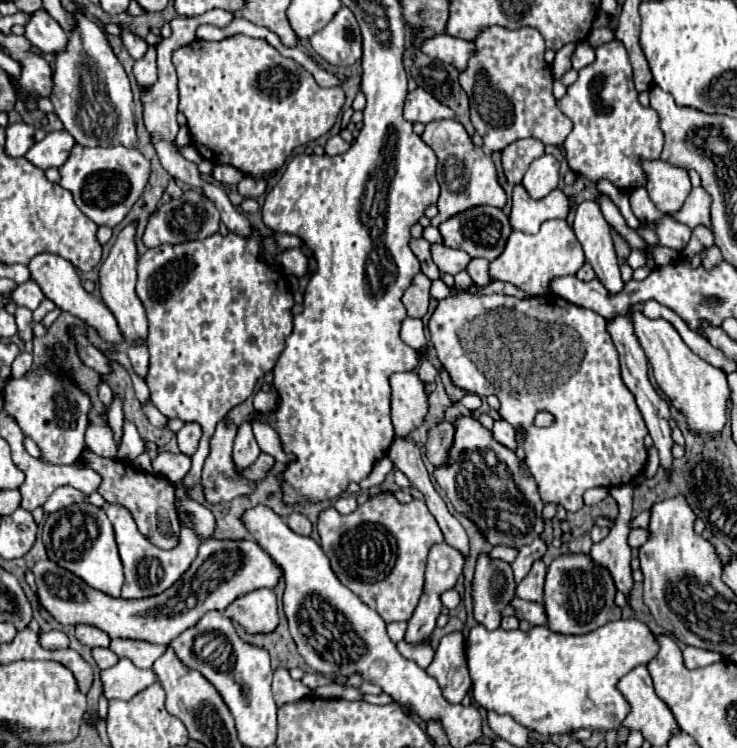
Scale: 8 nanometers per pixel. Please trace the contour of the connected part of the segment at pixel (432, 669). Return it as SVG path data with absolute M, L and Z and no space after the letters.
M462 631L448 633L442 637L434 661L426 669L430 677L434 677L442 689L442 695L452 701L460 703L466 691L470 689L470 675L468 675L468 661L464 657L466 639Z

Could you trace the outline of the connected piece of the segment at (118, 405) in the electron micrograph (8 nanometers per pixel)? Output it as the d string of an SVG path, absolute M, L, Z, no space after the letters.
M114 397L110 409L108 409L108 425L114 431L114 441L120 445L122 441L122 427L124 427L124 413L122 413L122 401L120 397Z

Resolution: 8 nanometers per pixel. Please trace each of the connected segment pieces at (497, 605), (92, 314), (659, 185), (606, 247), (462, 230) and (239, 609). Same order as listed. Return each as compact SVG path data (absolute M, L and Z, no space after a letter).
M480 555L474 573L474 617L486 629L500 627L500 613L516 595L512 569L506 561Z
M42 253L42 255L36 255L30 265L28 265L30 273L32 273L32 279L40 285L40 289L44 291L44 295L56 303L58 309L66 311L66 313L72 313L74 317L78 317L86 327L92 327L98 331L98 335L110 343L110 345L120 345L124 343L124 337L120 333L120 327L118 327L118 321L116 317L110 313L110 309L102 303L102 299L94 297L92 293L84 291L82 287L82 281L74 269L74 265L66 259L62 259L60 255L52 255L52 253Z
M662 159L644 161L642 167L648 177L646 189L654 205L666 215L680 211L692 189L688 171L674 167L670 163L664 163Z
M584 201L576 207L574 231L582 243L586 263L590 263L596 271L596 279L606 287L610 295L622 293L624 281L620 277L610 225L606 223L596 201Z
M496 207L468 209L460 215L450 217L448 221L444 221L438 229L444 237L444 245L454 247L454 249L462 249L462 251L470 253L472 257L484 257L488 261L494 261L496 257L500 257L500 253L506 247L506 241L508 241L510 233L512 233L508 217L502 213L502 209L496 209Z
M258 589L238 597L224 615L242 625L246 633L272 633L278 625L278 601L272 589Z

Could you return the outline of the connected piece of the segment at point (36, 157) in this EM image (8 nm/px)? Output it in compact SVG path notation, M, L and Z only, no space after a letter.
M54 131L42 141L34 143L34 147L26 153L26 159L40 169L62 167L68 159L68 153L72 151L72 145L76 145L76 141L68 131Z

